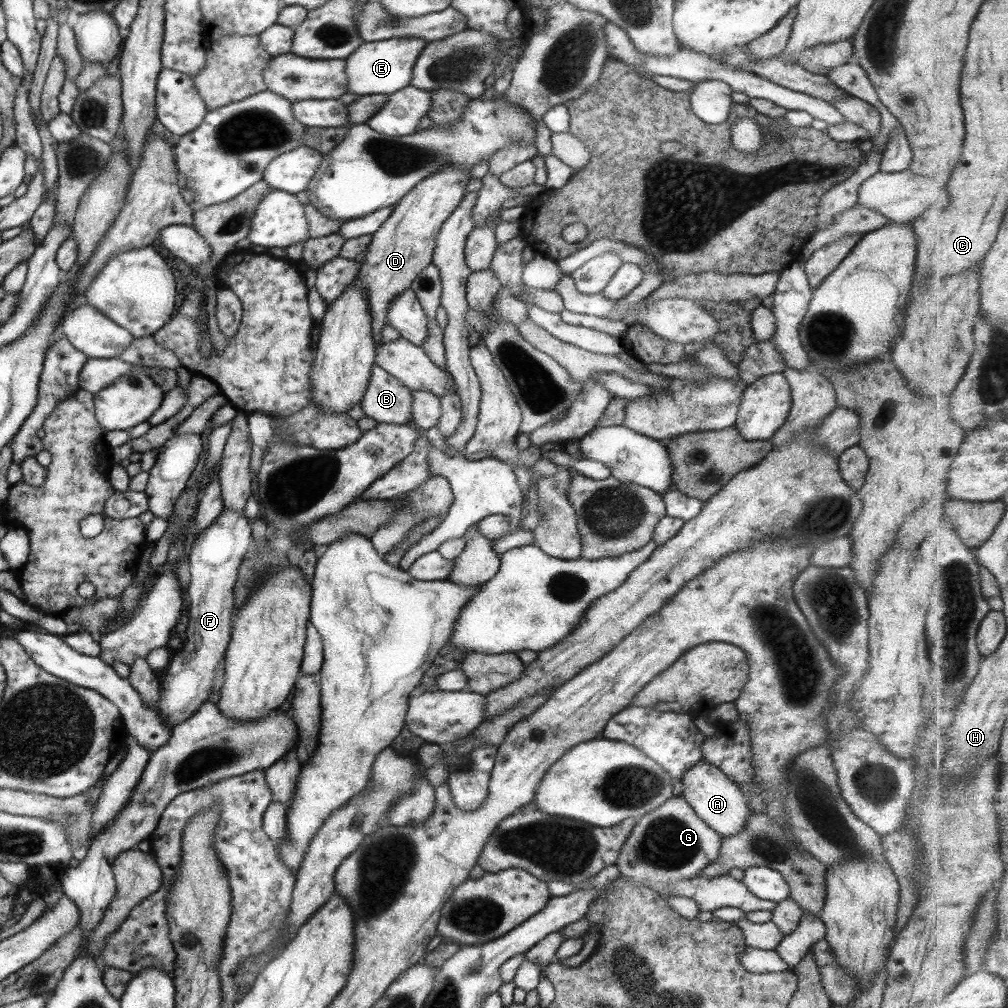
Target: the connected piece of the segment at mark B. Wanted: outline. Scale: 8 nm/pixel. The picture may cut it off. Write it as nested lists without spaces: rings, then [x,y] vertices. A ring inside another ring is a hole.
[[[374,365],[359,406],[377,423],[407,425],[412,420],[411,392],[400,380]]]

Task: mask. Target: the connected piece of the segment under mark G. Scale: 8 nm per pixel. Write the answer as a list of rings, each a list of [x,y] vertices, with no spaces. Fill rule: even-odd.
[[[672,797],[636,819],[613,865],[619,868],[619,877],[627,881],[655,884],[674,883],[679,879],[691,881],[718,857],[720,837],[694,814],[685,800]]]

